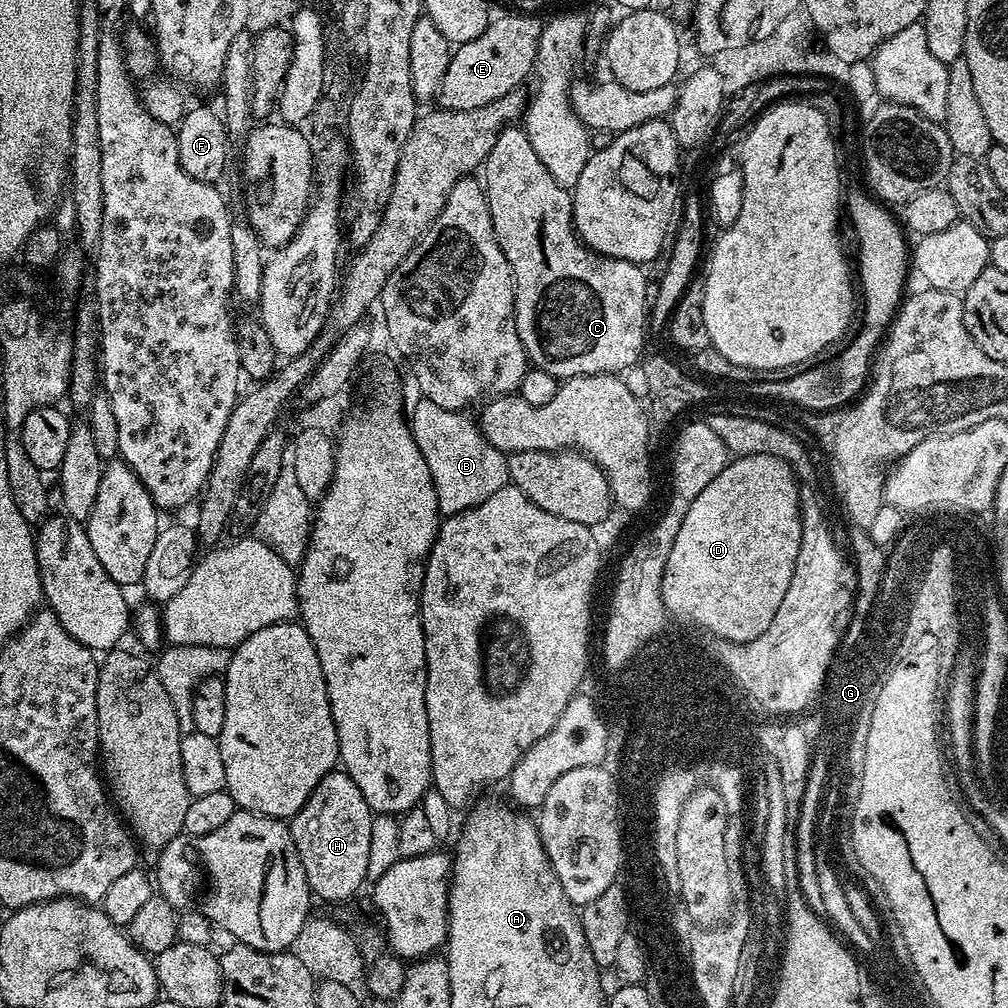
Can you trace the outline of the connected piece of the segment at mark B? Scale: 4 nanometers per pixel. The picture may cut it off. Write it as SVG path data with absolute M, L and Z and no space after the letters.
M424 397L417 401L412 412L410 408L408 421L430 469L441 515L460 515L509 483L507 455L490 445L473 419L470 421L465 413L448 411Z

